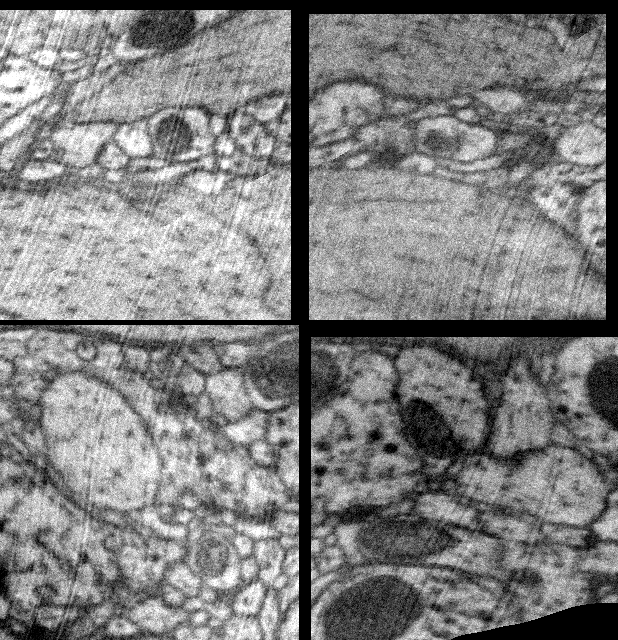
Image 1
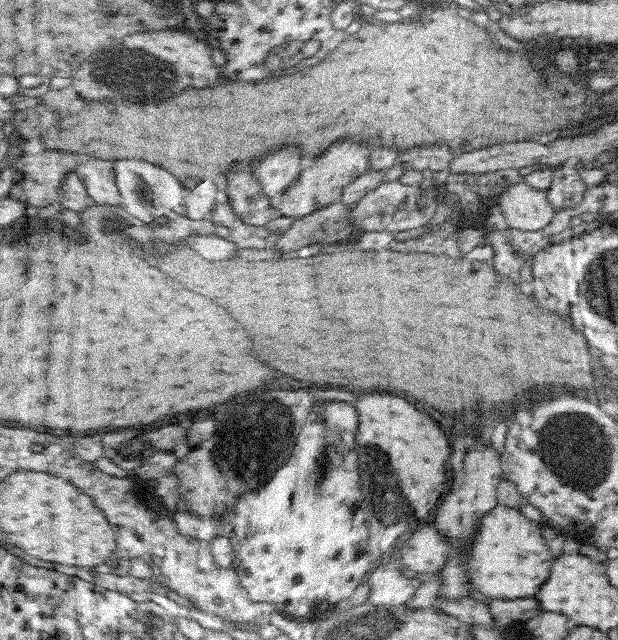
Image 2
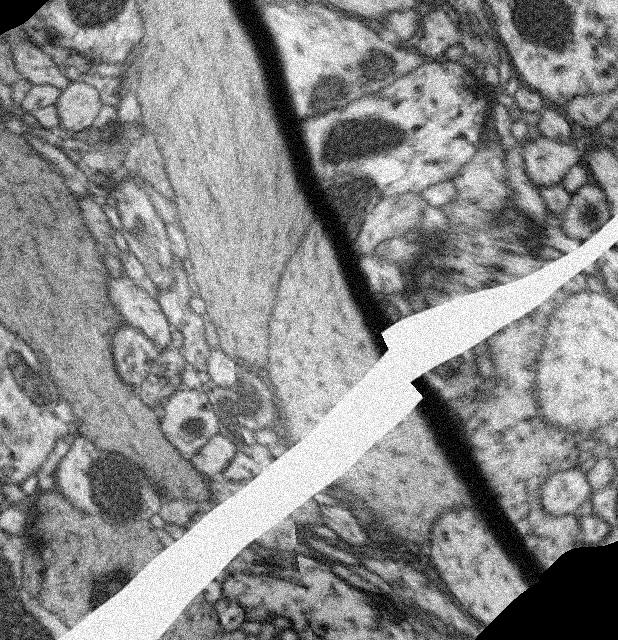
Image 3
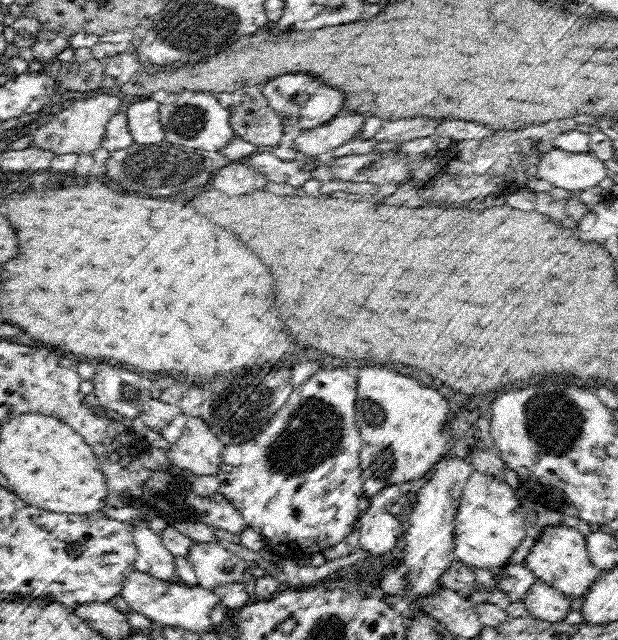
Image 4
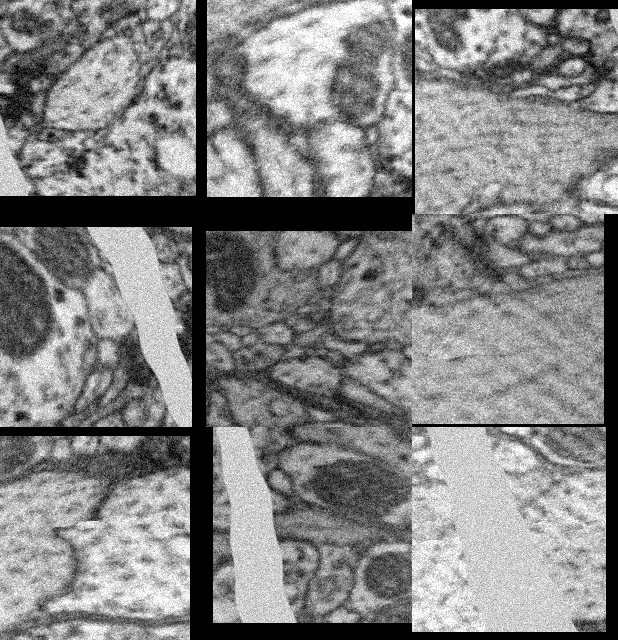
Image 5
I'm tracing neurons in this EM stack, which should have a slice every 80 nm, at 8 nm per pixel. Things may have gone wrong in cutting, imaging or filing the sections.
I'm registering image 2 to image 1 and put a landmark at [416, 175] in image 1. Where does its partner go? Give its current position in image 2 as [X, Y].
[370, 249]

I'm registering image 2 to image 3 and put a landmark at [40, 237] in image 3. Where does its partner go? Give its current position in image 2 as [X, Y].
[416, 98]

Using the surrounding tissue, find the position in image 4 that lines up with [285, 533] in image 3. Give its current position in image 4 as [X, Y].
[82, 121]

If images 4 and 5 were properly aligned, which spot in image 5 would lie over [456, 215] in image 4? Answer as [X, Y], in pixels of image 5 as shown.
[456, 308]

